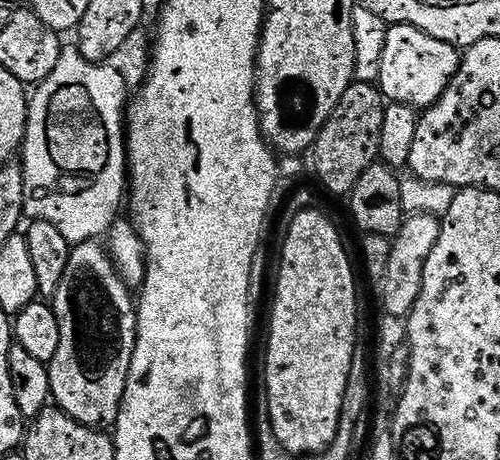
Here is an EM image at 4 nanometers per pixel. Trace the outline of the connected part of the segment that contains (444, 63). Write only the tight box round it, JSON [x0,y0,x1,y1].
[380,23,462,112]

